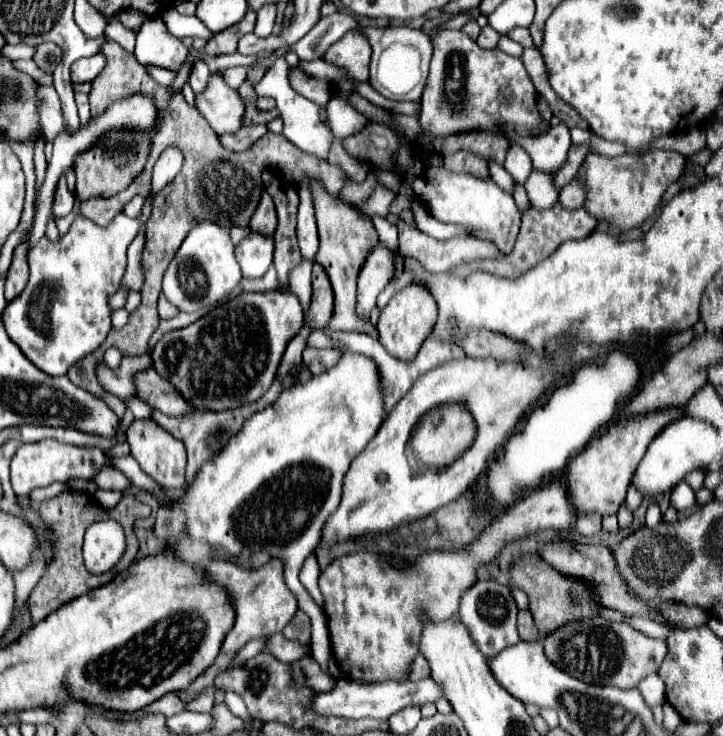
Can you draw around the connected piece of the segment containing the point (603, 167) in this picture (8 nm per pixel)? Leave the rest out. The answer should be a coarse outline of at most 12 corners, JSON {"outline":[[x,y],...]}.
{"outline":[[674,150],[586,154],[584,210],[638,228],[686,168]]}

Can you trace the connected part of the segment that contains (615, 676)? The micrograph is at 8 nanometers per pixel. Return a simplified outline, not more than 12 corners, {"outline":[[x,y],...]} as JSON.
{"outline":[[606,618],[544,638],[566,674],[634,688],[658,672],[666,642]]}

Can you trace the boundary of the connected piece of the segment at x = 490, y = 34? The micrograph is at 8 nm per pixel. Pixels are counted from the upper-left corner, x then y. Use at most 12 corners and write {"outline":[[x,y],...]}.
{"outline":[[494,28],[480,30],[478,44],[482,48],[496,48],[500,34]]}

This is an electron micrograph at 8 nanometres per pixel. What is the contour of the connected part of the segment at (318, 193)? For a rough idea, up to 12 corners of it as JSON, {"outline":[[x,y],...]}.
{"outline":[[310,178],[334,288],[330,330],[378,336],[354,312],[358,270],[378,234],[354,204]]}

